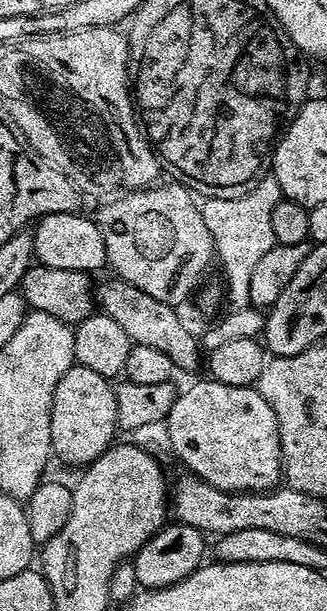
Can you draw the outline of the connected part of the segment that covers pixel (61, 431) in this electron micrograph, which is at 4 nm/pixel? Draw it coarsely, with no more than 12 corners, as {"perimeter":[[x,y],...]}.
{"perimeter":[[71,366],[57,384],[51,448],[90,464],[116,441],[115,386]]}

